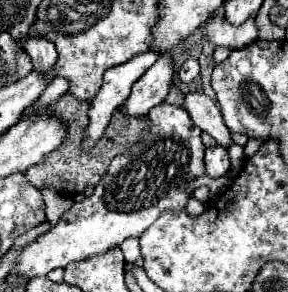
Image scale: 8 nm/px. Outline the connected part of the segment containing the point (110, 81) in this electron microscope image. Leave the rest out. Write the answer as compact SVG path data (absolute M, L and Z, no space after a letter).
M154 50L142 52L128 60L126 64L118 64L116 68L110 68L104 74L104 84L98 92L98 96L92 100L90 106L90 126L88 126L88 138L84 142L84 148L92 148L96 140L104 134L104 128L110 122L110 116L114 108L122 106L122 102L130 96L130 90L134 82L158 60L158 54Z

